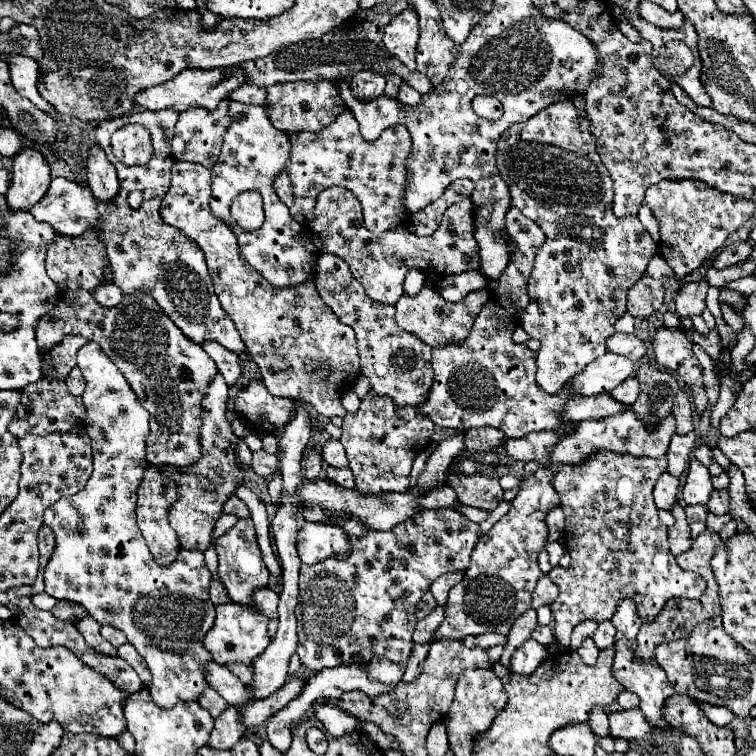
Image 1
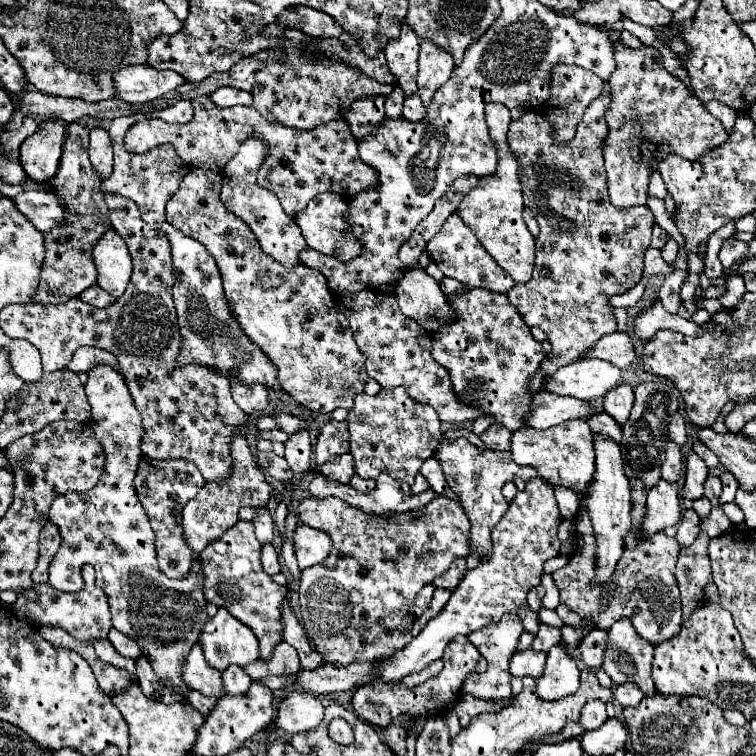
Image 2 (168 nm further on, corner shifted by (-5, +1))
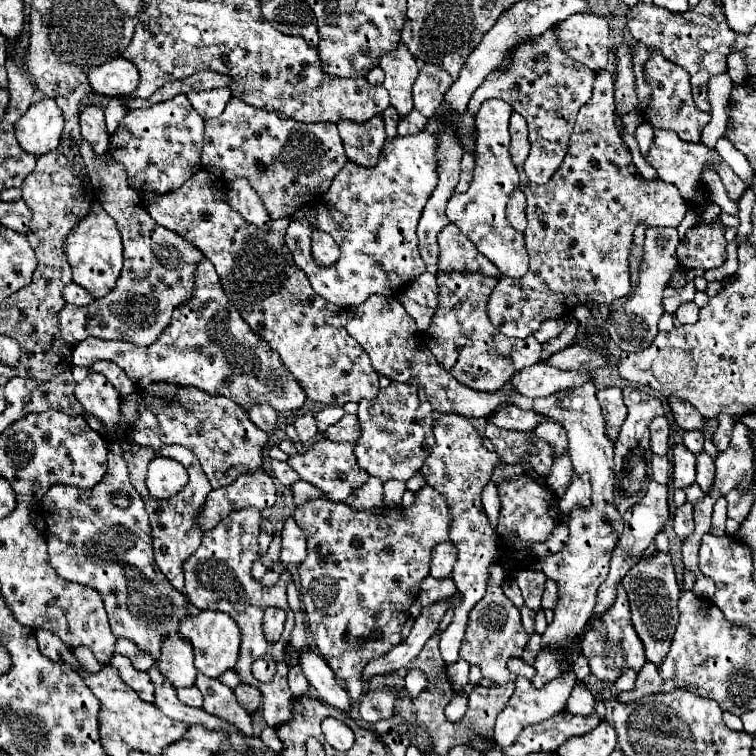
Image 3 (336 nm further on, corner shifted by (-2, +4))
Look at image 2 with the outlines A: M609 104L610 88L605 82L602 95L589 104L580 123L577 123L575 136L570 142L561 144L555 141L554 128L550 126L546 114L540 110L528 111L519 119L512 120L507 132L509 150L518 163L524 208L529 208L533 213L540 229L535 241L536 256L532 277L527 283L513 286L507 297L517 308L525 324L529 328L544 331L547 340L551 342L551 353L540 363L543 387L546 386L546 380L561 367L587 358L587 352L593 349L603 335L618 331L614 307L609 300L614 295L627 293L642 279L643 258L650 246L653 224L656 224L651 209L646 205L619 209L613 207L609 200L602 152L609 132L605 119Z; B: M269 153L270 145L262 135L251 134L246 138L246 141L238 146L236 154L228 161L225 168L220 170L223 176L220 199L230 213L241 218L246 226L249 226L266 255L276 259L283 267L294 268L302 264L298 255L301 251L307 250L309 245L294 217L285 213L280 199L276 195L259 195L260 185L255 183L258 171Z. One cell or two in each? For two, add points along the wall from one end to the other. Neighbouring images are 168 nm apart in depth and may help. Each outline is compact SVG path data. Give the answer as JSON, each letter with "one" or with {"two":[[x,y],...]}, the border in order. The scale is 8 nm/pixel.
{"A":"one","B":"one"}

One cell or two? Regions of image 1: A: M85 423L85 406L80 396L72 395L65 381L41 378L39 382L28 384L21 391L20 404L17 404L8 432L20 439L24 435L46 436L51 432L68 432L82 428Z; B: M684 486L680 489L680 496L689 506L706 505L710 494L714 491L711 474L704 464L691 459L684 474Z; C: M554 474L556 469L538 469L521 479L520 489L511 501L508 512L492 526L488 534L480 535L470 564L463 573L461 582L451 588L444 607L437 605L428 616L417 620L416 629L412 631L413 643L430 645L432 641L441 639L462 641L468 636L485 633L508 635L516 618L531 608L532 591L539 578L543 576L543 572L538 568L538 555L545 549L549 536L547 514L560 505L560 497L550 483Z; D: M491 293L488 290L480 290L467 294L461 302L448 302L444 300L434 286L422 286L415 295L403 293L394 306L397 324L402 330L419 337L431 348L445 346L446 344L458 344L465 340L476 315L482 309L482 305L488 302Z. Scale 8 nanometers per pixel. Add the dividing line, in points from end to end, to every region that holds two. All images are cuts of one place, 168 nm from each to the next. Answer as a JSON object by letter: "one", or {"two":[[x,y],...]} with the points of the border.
{"A":"one","B":"one","C":{"two":[[444,607],[443,617],[435,629],[432,637],[433,640]]},"D":"one"}

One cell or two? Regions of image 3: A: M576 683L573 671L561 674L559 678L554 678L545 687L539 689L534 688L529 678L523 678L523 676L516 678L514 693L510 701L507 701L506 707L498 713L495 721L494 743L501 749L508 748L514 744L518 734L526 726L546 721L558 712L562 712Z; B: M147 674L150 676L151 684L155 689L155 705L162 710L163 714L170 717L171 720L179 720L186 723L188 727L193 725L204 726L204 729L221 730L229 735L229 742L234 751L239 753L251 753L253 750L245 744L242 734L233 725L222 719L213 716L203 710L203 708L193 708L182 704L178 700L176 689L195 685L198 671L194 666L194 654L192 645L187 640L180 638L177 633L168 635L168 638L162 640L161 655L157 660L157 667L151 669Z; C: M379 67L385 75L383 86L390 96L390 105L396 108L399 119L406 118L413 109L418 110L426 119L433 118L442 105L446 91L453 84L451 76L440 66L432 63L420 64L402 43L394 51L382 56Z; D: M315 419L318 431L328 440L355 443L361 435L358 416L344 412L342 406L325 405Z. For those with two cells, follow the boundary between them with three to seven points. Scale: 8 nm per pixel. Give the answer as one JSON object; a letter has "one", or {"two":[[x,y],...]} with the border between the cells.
{"A":"one","B":{"two":[[157,666],[157,669],[175,689]]},"C":{"two":[[420,64],[417,77],[411,87],[411,98],[414,108]]},"D":{"two":[[347,413],[333,423],[324,433]]}}

